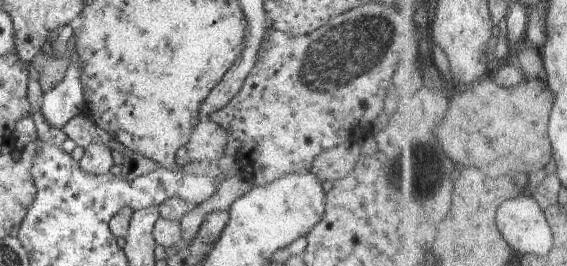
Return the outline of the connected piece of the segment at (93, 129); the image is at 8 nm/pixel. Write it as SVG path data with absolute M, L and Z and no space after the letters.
M81 113L66 122L62 129L68 139L84 149L92 144L108 146L112 139L105 130L98 127L87 115L84 116Z

